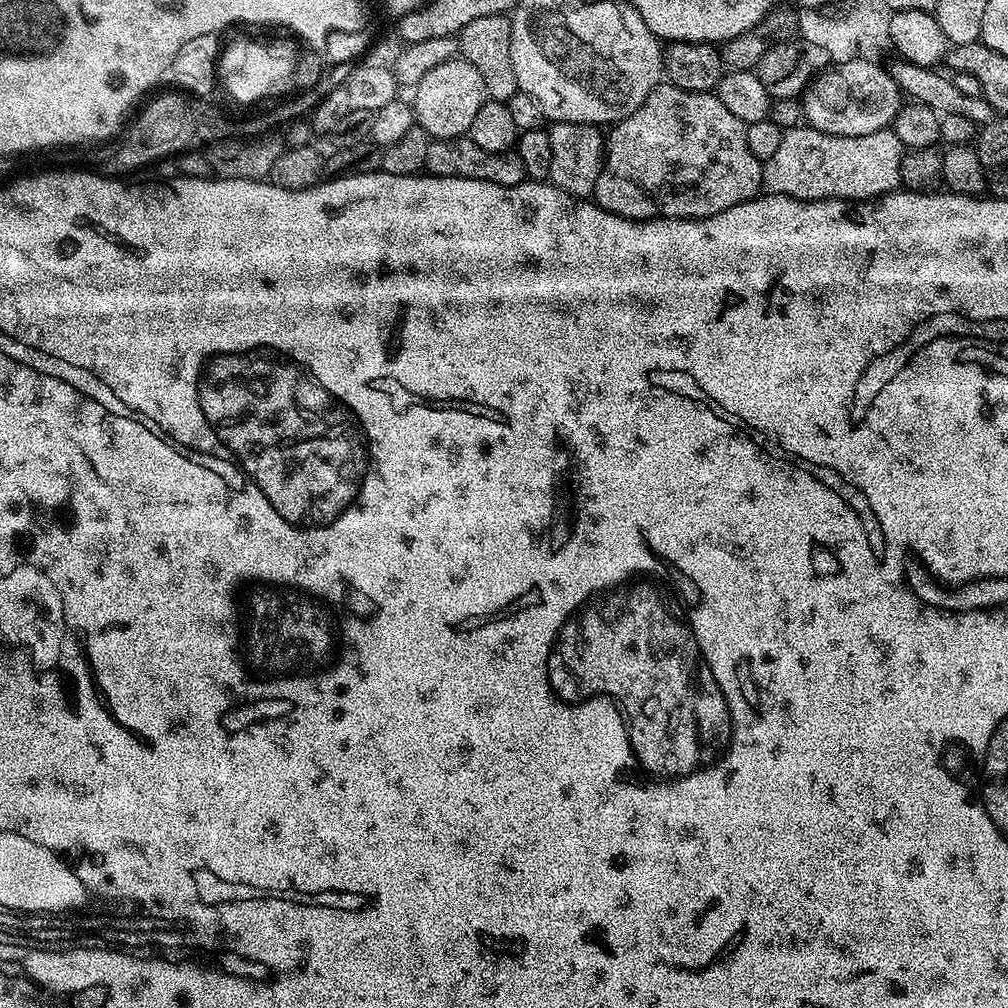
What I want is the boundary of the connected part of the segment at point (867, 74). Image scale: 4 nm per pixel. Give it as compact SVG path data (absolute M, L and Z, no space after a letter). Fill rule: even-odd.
M872 58L854 59L837 63L819 73L802 93L803 119L807 127L817 128L831 136L865 136L888 128L902 107L902 93L893 82L891 73L885 67L879 68L874 61Z

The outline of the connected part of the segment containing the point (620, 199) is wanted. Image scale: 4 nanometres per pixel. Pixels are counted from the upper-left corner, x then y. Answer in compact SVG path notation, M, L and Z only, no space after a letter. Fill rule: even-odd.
M664 82L648 95L646 102L642 102L642 106L638 106L638 110L634 110L634 114L630 114L624 120L611 125L606 136L604 168L600 171L600 177L596 183L594 200L606 211L625 216L628 220L654 220L657 218L701 220L703 216L713 216L722 210L730 210L730 206L738 206L742 202L761 195L763 182L762 161L754 158L754 154L750 154L750 146L746 146L746 125L744 121L739 120L734 114L730 114L730 110L726 110L726 106L722 106L719 96L712 92L687 92L674 84Z

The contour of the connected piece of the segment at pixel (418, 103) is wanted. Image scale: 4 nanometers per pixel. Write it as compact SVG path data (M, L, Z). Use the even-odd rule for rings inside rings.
M453 58L434 66L428 74L423 75L422 82L416 84L411 96L415 123L428 131L429 137L438 140L453 140L455 136L468 133L470 122L474 122L486 99L478 70L474 70L474 66L463 58Z

